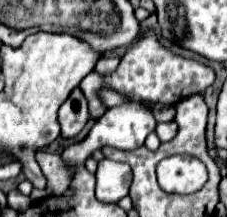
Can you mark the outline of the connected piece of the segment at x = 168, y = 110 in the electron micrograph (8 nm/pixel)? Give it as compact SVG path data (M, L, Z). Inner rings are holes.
M144 101L142 105L146 105L152 115L156 117L156 121L172 121L174 119L174 105L162 105L162 103L150 103L150 101Z

